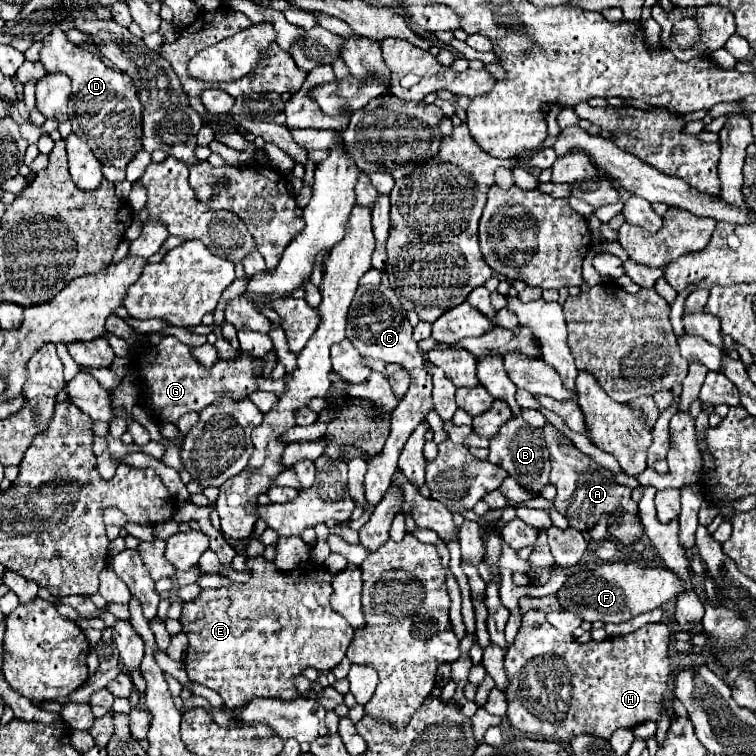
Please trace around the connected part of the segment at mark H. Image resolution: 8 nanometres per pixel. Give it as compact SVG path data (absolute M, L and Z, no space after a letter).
M535 610L523 615L514 645L506 653L504 669L508 675L508 687L504 693L508 701L506 717L510 725L518 731L536 733L550 741L564 743L580 733L592 733L610 739L618 727L632 729L644 721L658 721L664 695L676 671L670 657L670 627L666 623L648 623L630 635L608 637L600 643L580 643L574 637L552 629L546 614Z

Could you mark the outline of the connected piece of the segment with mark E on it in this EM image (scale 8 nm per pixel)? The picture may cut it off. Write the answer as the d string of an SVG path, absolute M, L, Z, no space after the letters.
M262 555L258 557L246 557L246 569L250 573L250 579L246 583L230 583L228 587L220 587L220 589L202 589L200 595L194 599L194 601L188 601L188 603L182 603L182 617L178 619L182 623L182 629L186 631L188 635L188 651L186 651L186 659L184 659L184 669L188 673L188 679L192 683L200 683L204 687L210 687L214 691L220 693L220 697L224 699L226 707L236 711L236 709L242 709L248 701L256 699L256 697L264 697L264 699L284 699L284 701L292 701L298 697L298 691L296 691L296 683L294 679L298 675L302 675L302 671L306 667L312 667L312 669L318 669L318 671L330 671L334 669L334 665L338 665L342 661L342 657L346 655L346 649L354 637L354 629L348 625L348 621L344 621L344 617L340 617L332 607L330 607L330 595L332 595L332 573L328 573L328 569L324 565L318 565L318 563L302 563L300 567L296 569L290 569L290 571L280 571L272 561L266 561Z

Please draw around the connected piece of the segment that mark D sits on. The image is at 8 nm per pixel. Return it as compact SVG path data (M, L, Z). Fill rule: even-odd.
M58 27L48 39L44 39L40 61L48 73L60 71L72 81L72 95L68 103L72 131L90 145L96 159L124 169L134 155L142 151L142 115L138 111L138 97L132 79L108 67L96 53L70 43L66 33Z

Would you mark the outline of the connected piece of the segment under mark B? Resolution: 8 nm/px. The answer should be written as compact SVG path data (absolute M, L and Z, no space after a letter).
M512 417L510 421L506 421L500 427L500 431L490 439L488 451L490 451L488 461L498 467L504 467L510 473L510 477L514 477L528 491L538 495L542 491L542 487L548 483L550 459L548 459L544 433L542 433L542 429L530 427L522 417Z

